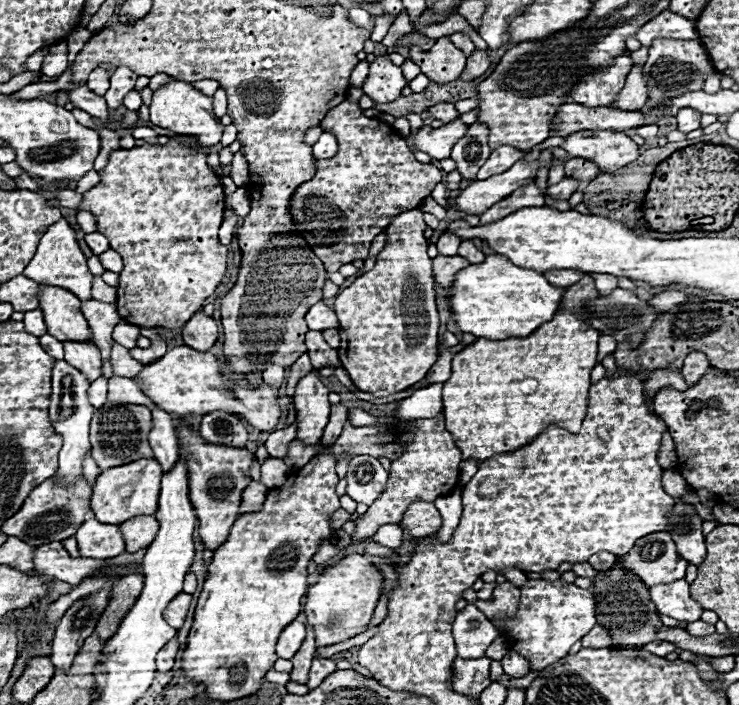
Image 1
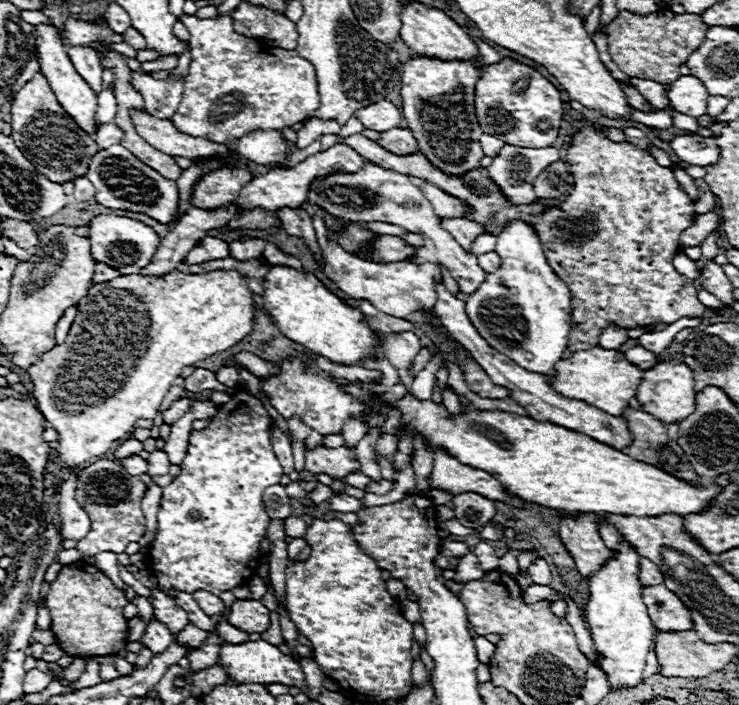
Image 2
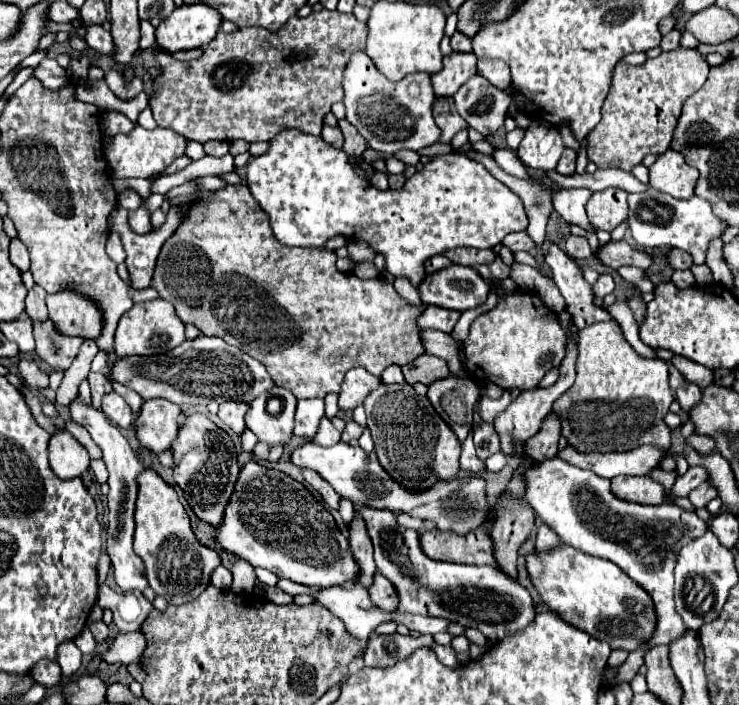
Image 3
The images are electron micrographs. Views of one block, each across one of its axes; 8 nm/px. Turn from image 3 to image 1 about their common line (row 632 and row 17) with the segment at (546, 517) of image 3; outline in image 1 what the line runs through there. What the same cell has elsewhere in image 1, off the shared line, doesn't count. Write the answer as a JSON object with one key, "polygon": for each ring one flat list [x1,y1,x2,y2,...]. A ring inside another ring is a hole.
{"polygon":[[666,10,660,12,652,22,650,28,660,38,676,38,676,40,698,40,698,32,692,20,676,16,674,12]]}

